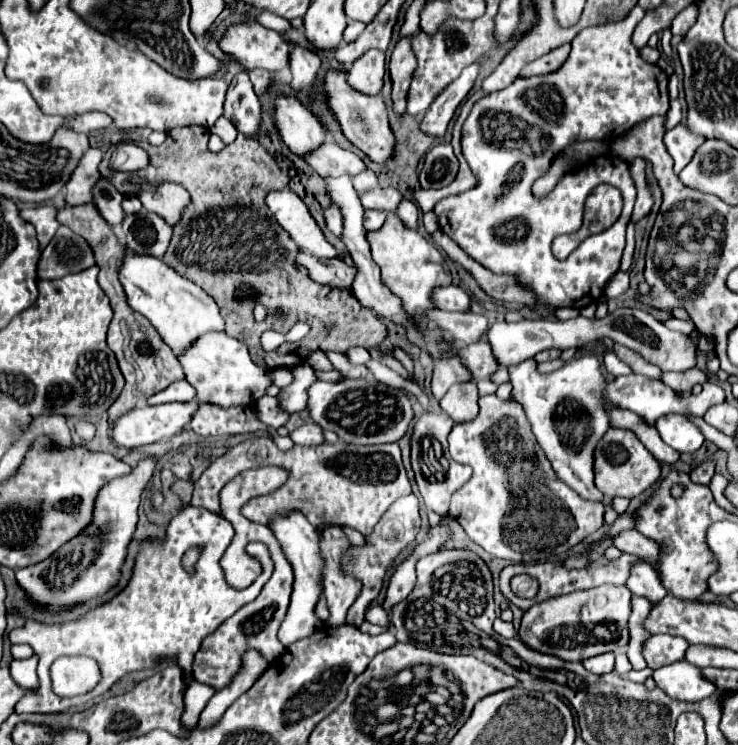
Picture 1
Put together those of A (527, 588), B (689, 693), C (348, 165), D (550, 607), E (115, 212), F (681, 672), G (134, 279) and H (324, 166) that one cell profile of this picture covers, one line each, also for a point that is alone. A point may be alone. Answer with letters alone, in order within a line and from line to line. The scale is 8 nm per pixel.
A
B F
C H
D
E
G

